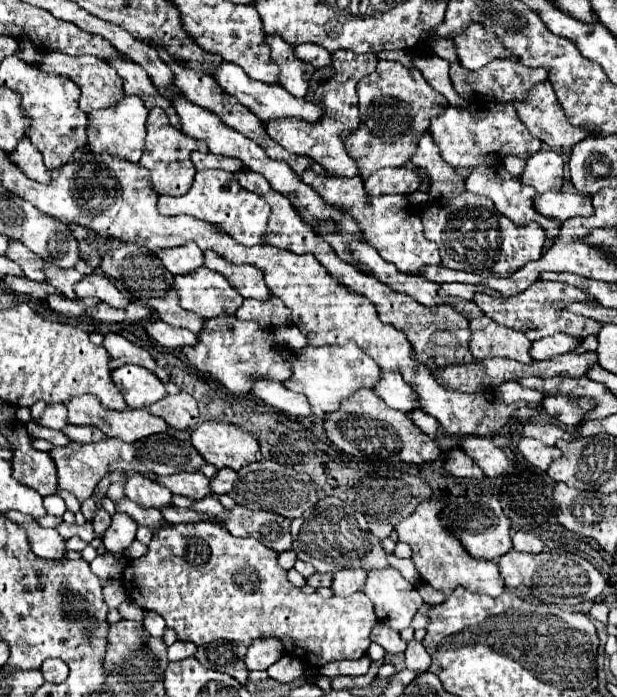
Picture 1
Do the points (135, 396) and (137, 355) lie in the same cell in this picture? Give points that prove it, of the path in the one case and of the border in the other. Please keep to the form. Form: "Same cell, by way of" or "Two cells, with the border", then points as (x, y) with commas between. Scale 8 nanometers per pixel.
Two cells, with the border (112, 368), (136, 364), (155, 373), (164, 383)

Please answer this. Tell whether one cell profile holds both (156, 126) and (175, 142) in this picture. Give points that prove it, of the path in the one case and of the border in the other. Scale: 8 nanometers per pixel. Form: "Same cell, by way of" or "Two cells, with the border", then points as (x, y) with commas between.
Same cell, by way of (158, 133)

